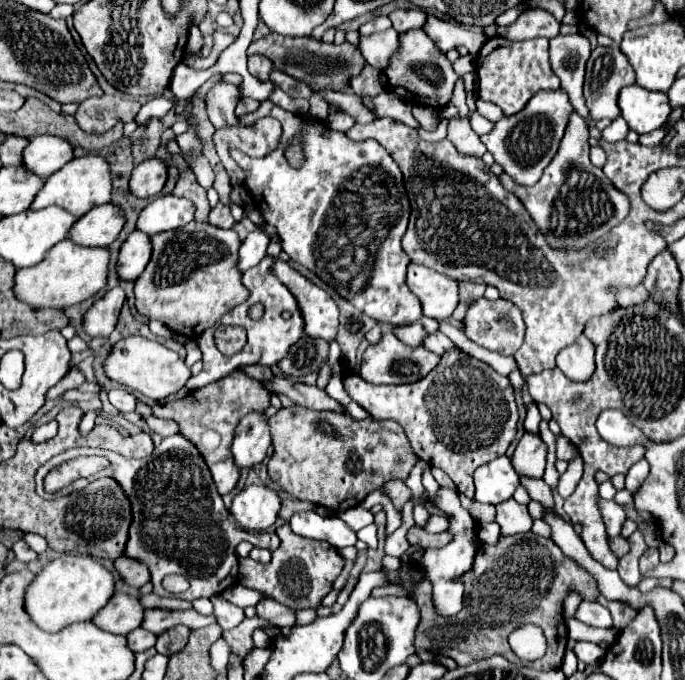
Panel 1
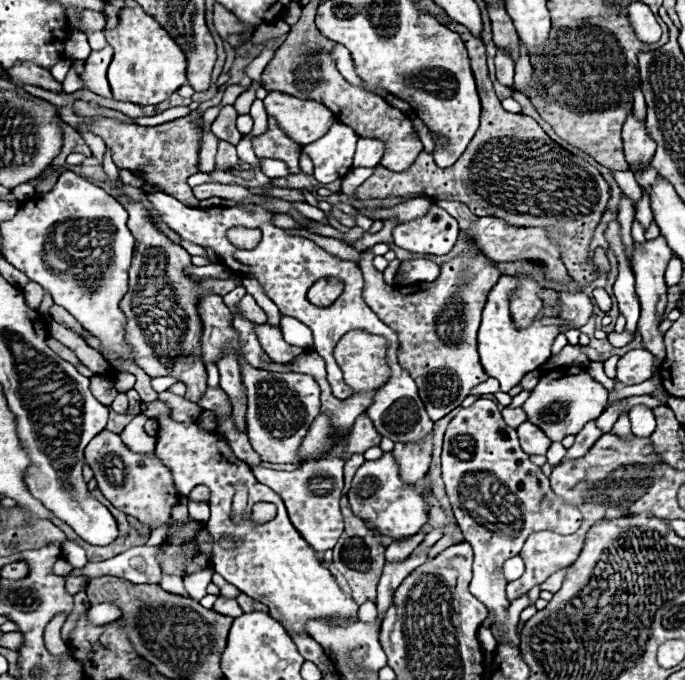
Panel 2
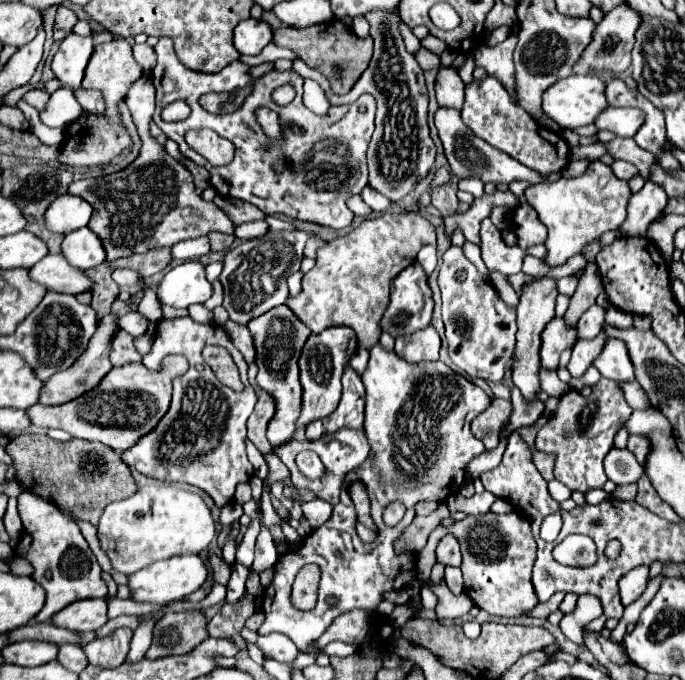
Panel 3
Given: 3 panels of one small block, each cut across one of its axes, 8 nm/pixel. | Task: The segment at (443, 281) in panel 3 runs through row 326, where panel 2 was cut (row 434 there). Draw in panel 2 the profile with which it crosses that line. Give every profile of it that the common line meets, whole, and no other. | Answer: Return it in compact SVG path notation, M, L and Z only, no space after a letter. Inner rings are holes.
M478 398L472 406L458 412L458 416L448 424L444 434L444 448L442 448L442 478L446 484L448 498L452 502L454 516L458 526L462 528L464 542L468 542L474 550L474 576L470 582L470 592L484 602L484 606L492 612L492 626L502 624L508 618L510 600L504 596L506 578L502 566L508 558L518 556L524 540L532 532L552 530L558 534L572 534L582 524L582 514L576 506L560 500L548 484L548 478L542 474L540 466L528 460L528 454L522 452L518 444L518 436L514 428L508 428L502 420L502 414L496 402Z

